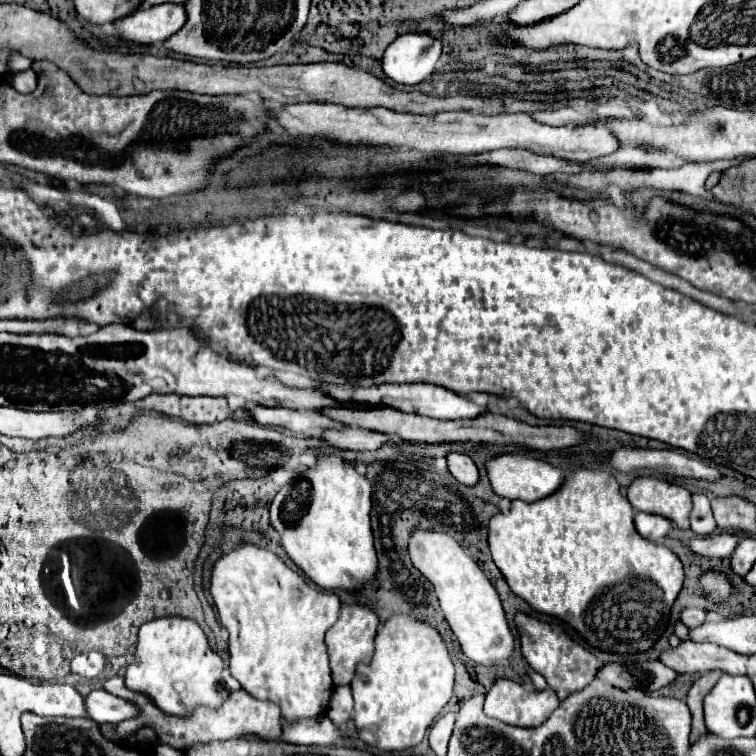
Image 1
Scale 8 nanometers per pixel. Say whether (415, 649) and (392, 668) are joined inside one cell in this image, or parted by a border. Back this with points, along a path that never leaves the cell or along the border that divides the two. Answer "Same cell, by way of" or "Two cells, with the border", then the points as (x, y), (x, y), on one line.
Same cell, by way of (403, 662)

